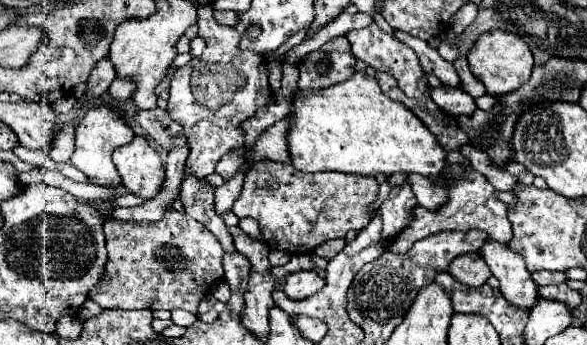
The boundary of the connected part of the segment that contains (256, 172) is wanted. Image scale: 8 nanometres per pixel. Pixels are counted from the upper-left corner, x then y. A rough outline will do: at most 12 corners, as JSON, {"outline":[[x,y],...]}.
{"outline":[[260,160],[232,212],[290,254],[362,230],[378,182]]}

